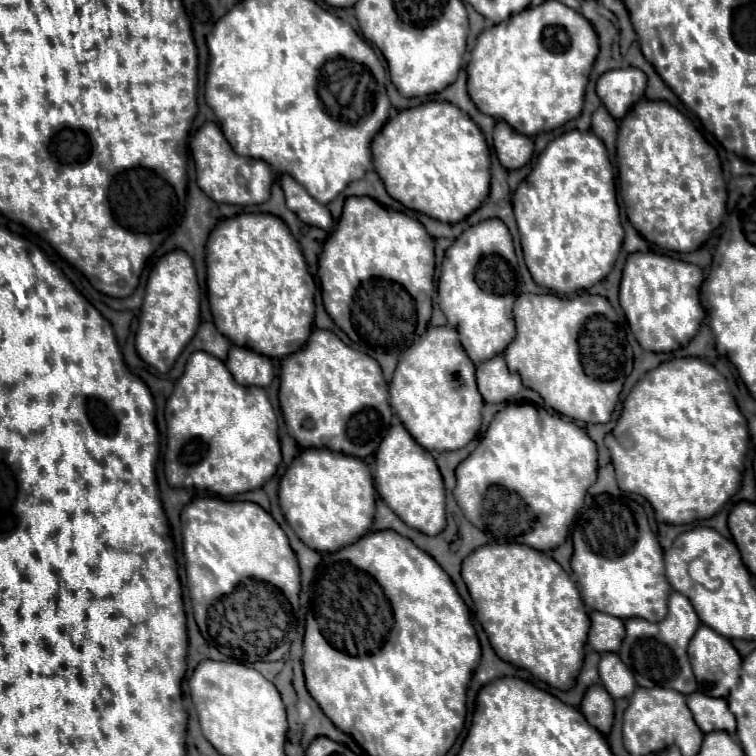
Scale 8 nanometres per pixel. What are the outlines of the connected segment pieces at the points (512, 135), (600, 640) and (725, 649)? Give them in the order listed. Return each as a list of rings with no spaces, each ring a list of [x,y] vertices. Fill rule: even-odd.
[[[496,122],[494,150],[506,170],[518,170],[532,158],[534,142],[526,134],[510,128],[506,122]]]
[[[598,610],[590,612],[590,632],[588,644],[596,652],[618,652],[624,638],[624,622],[610,614],[602,614]]]
[[[700,626],[694,634],[694,638],[690,640],[688,646],[688,654],[690,654],[690,664],[698,682],[698,692],[706,694],[706,696],[716,696],[716,698],[726,698],[728,692],[738,684],[740,680],[740,664],[742,658],[736,652],[736,648],[732,646],[732,642],[728,638],[722,638],[718,632],[710,630],[710,626]]]

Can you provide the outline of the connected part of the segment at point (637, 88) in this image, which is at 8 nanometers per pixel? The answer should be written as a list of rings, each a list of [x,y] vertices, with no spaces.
[[[638,68],[608,70],[596,82],[596,94],[616,120],[620,120],[626,110],[644,96],[644,88],[646,74]]]

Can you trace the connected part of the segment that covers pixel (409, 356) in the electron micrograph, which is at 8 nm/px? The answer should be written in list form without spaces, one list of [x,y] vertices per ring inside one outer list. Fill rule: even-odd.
[[[428,328],[418,342],[400,354],[390,382],[390,406],[410,436],[428,452],[458,450],[476,436],[484,400],[476,388],[474,364],[464,352],[454,328]]]

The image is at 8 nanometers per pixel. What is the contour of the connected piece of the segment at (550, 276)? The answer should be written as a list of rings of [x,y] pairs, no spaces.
[[[570,130],[548,142],[548,146],[538,156],[538,162],[532,172],[516,188],[512,204],[524,260],[536,284],[550,288],[558,294],[568,294],[594,286],[612,270],[618,250],[622,246],[624,230],[616,204],[612,164],[608,160],[604,142],[592,130]]]

